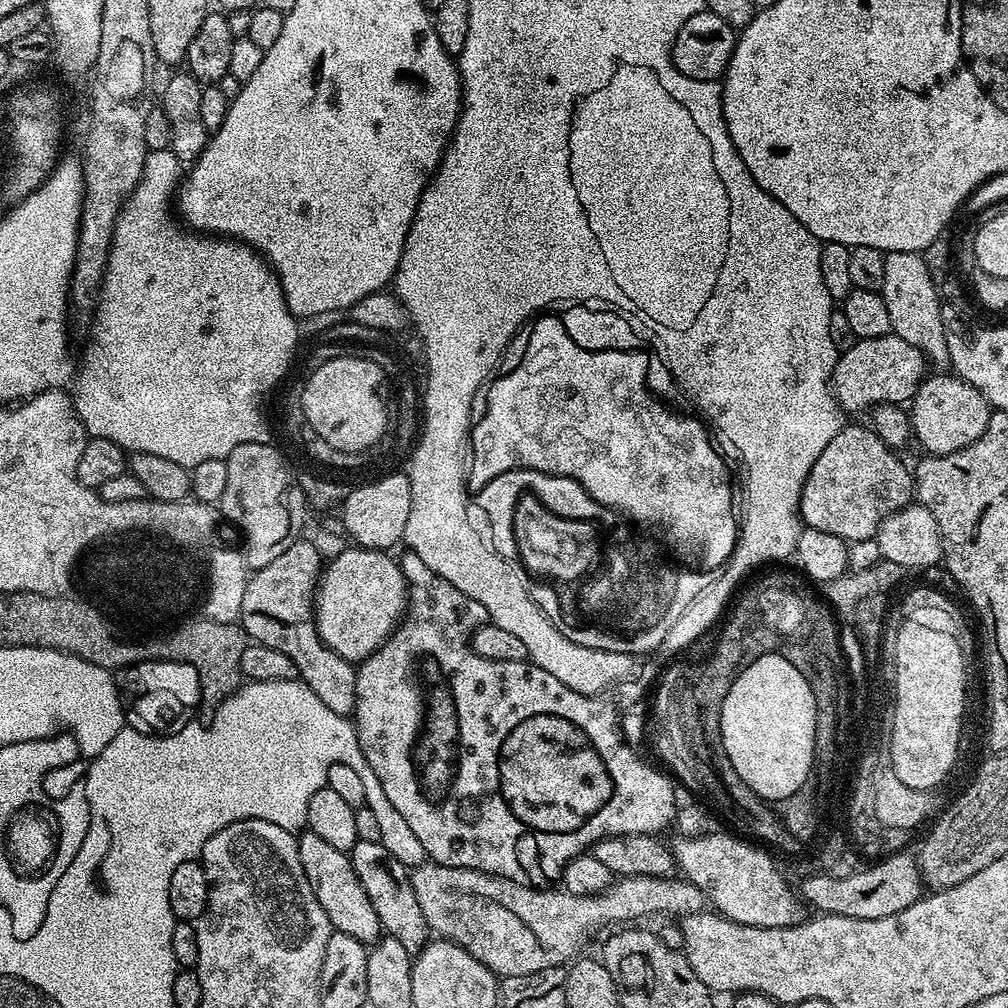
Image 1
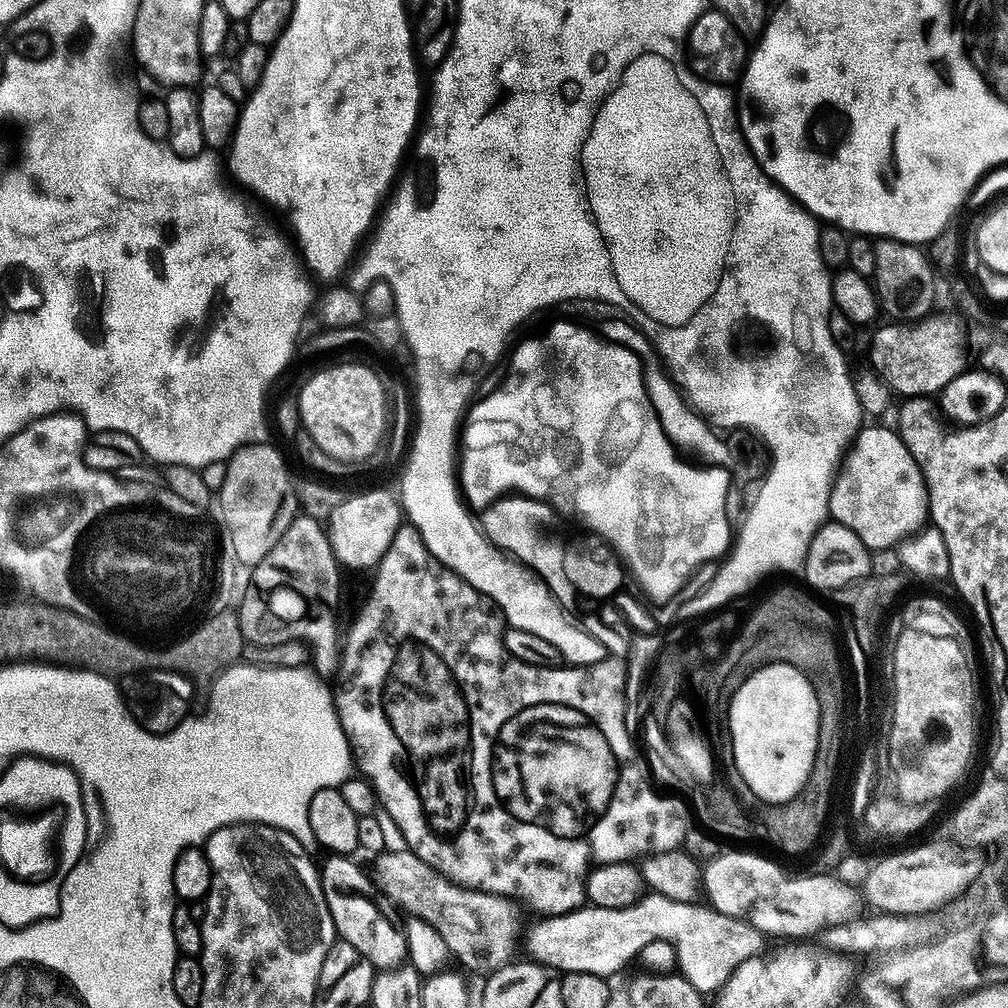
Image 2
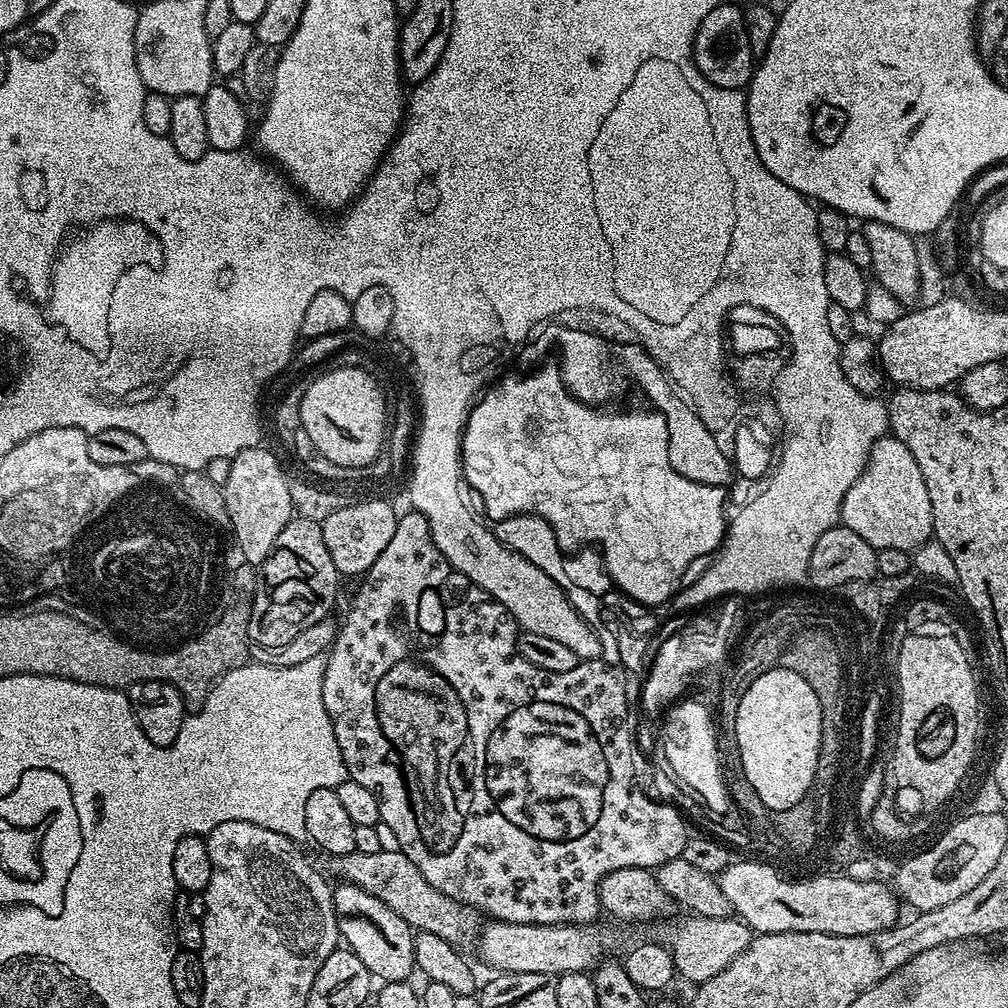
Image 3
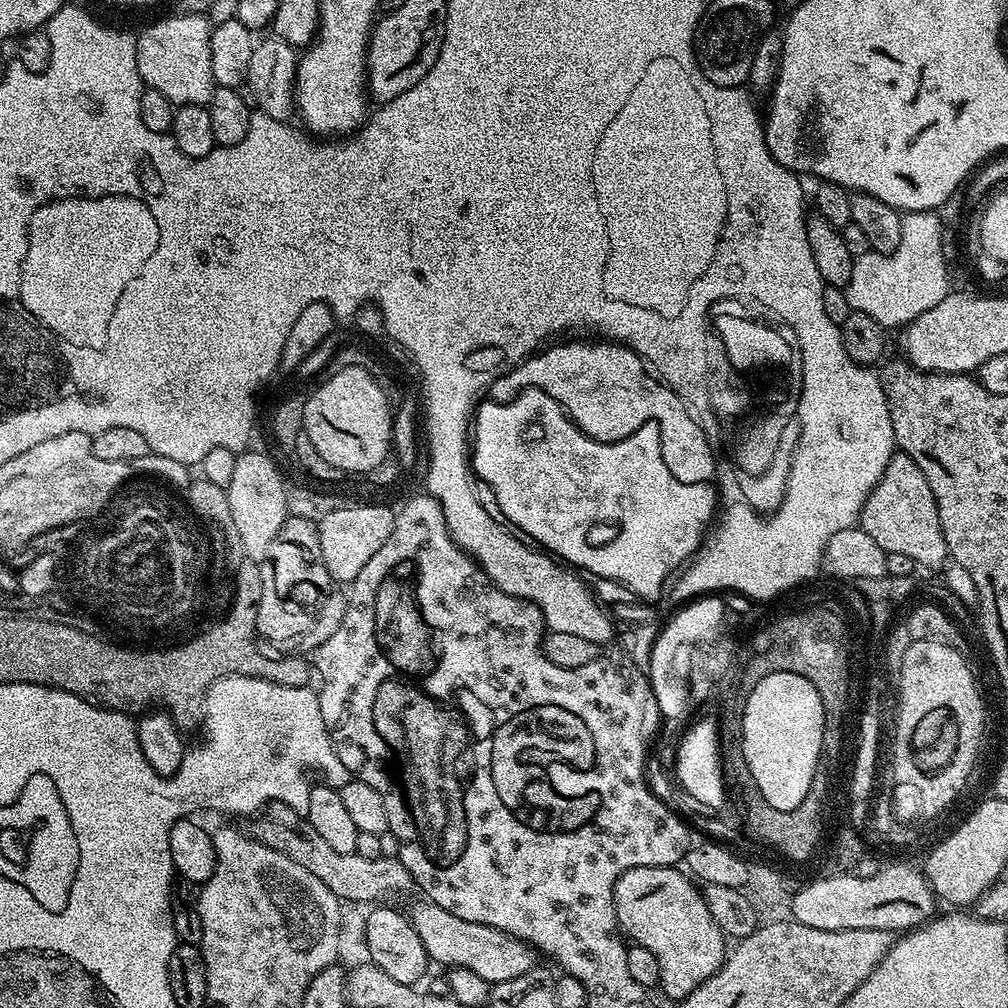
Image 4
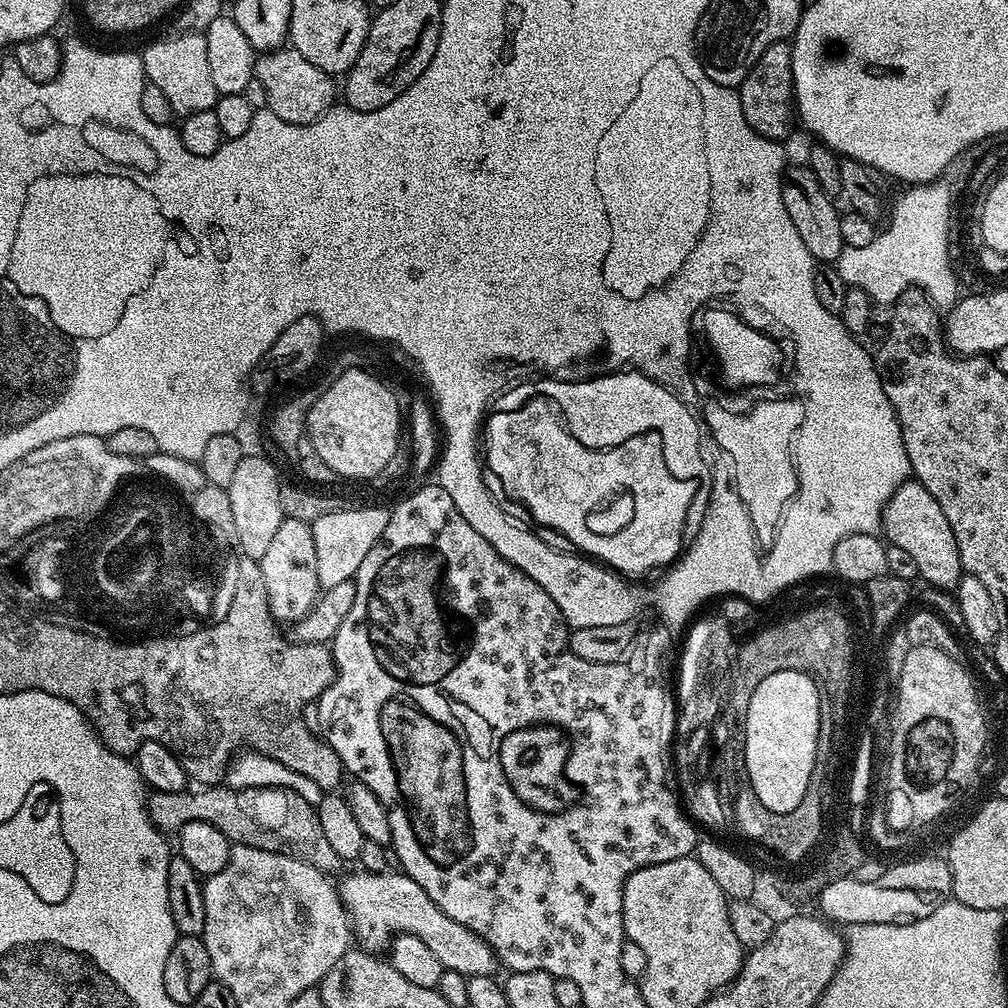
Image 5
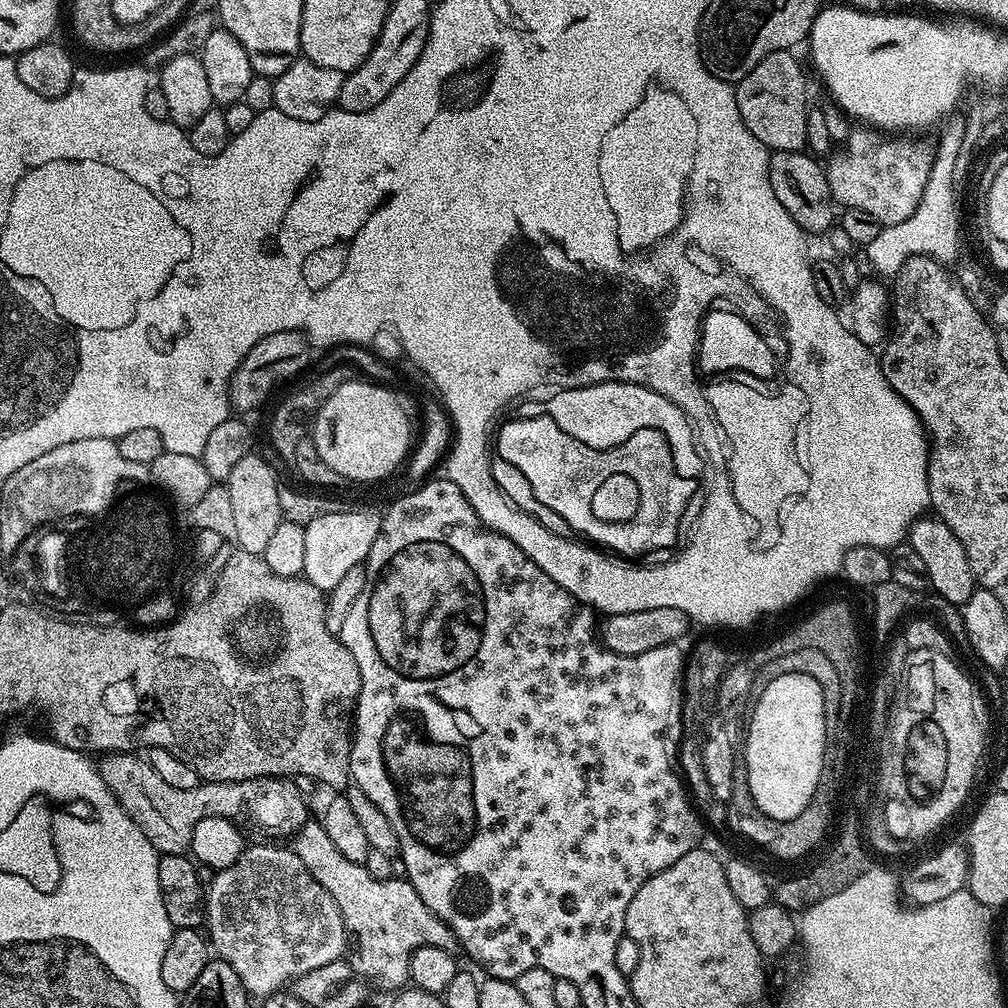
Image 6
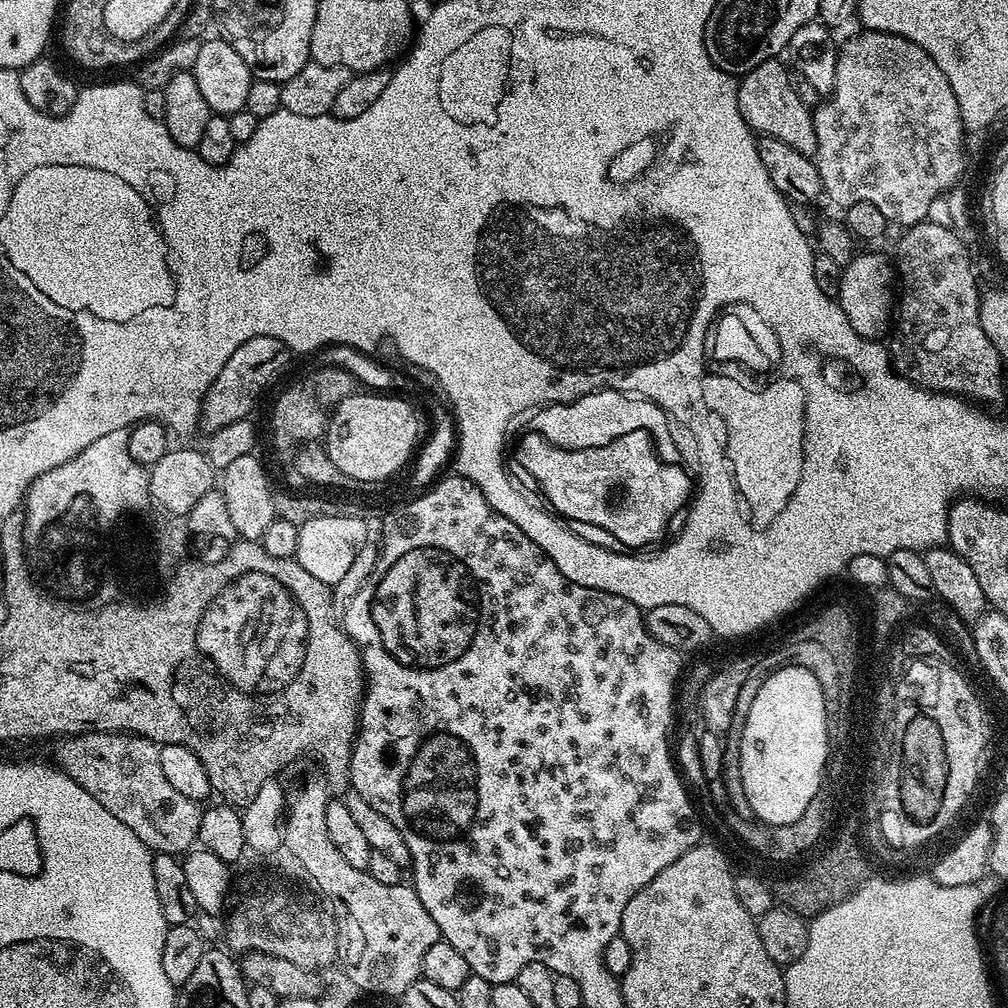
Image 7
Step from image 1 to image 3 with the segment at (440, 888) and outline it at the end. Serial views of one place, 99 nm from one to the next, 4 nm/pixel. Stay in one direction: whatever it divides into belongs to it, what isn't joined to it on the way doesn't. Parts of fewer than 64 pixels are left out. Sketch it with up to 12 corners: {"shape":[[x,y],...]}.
{"shape":[[404,852],[328,856],[337,881],[461,950],[481,913],[434,890]]}

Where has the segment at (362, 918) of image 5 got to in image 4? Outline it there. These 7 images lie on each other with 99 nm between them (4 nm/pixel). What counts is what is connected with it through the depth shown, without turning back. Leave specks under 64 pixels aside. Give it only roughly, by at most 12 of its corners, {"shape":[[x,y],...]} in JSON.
{"shape":[[437,904],[410,919],[429,961],[491,985],[537,967],[526,941]]}

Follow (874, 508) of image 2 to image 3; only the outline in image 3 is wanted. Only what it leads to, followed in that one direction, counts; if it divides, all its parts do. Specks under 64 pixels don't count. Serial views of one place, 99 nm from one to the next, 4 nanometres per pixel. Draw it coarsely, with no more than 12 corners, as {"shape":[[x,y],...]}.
{"shape":[[881,436],[839,523],[877,550],[933,539],[914,454]]}

